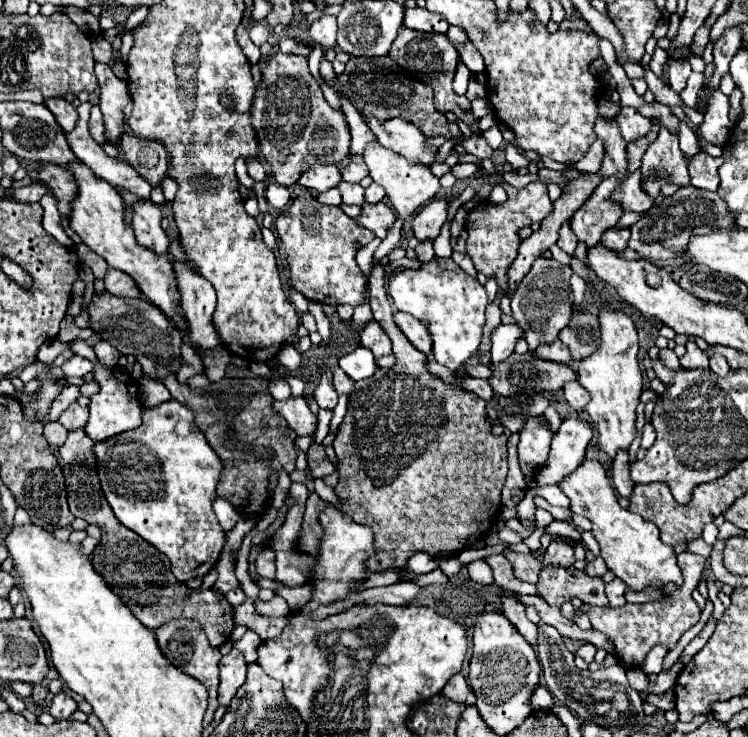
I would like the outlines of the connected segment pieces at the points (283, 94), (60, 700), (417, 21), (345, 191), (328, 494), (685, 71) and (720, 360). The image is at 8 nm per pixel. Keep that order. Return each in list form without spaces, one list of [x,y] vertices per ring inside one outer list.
[[[271,53],[267,65],[263,69],[263,81],[259,83],[251,107],[251,123],[255,127],[257,139],[261,143],[261,151],[265,159],[271,163],[271,177],[275,183],[289,187],[297,183],[301,171],[315,163],[337,163],[349,153],[349,129],[345,123],[345,115],[341,111],[331,109],[325,101],[319,83],[307,69],[307,59],[299,55],[285,55],[285,53]]]
[[[61,689],[55,697],[53,697],[53,703],[51,703],[51,715],[57,719],[57,721],[63,721],[63,719],[71,719],[71,713],[77,709],[77,703],[65,693],[65,689]]]
[[[413,7],[413,9],[405,9],[405,27],[415,29],[415,31],[437,31],[437,33],[447,33],[449,23],[445,23],[443,15],[431,13],[427,9],[421,7]]]
[[[341,181],[341,183],[339,183],[339,191],[341,191],[341,195],[343,195],[343,203],[345,203],[345,205],[363,205],[363,203],[365,203],[365,199],[363,199],[363,187],[361,187],[361,185],[355,187],[355,185],[351,185],[351,183]]]
[[[314,479],[314,491],[327,503],[335,504],[339,502],[339,498],[336,495],[334,488],[327,486],[322,479]]]
[[[679,59],[677,63],[673,63],[673,67],[669,67],[669,87],[675,93],[681,93],[687,85],[687,79],[691,75],[691,65],[683,59]]]
[[[721,355],[711,357],[711,359],[709,359],[709,367],[711,367],[711,371],[713,371],[713,373],[717,373],[719,377],[725,377],[725,375],[729,375],[729,373],[731,373],[729,363],[727,363],[727,361],[725,361],[725,357],[721,357]]]

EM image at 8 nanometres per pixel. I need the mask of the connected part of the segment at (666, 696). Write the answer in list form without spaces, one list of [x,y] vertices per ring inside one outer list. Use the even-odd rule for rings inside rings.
[[[669,689],[663,695],[647,694],[645,702],[650,703],[658,709],[666,712],[675,707],[673,690]]]

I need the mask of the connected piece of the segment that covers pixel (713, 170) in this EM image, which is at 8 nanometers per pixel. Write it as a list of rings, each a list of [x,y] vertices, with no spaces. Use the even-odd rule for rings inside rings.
[[[699,151],[691,163],[689,163],[689,175],[691,175],[691,185],[697,189],[707,189],[707,191],[717,191],[719,187],[719,175],[717,169],[723,161],[717,157],[707,155],[705,151]]]

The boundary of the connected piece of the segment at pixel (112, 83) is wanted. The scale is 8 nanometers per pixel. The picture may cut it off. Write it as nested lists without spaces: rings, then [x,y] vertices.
[[[95,63],[95,75],[101,87],[99,107],[103,111],[103,121],[105,121],[105,139],[107,143],[117,143],[119,135],[123,135],[125,131],[123,107],[131,101],[127,83],[121,81],[105,63]]]

